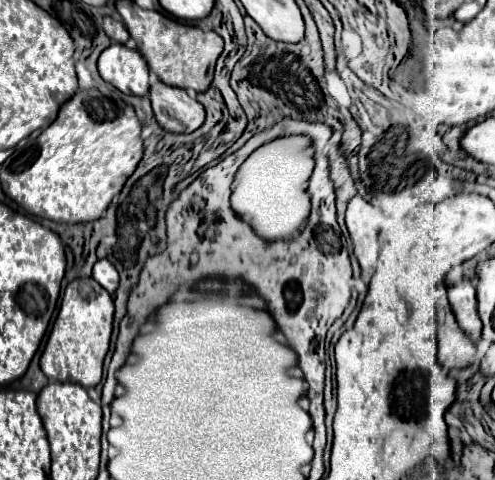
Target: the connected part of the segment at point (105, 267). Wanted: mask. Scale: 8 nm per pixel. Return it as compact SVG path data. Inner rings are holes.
M99 259L95 265L93 265L93 279L103 287L107 289L109 293L113 293L117 289L117 271L115 267L107 261L107 259Z

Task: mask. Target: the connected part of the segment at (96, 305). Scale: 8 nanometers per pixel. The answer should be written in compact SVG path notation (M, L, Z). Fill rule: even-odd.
M73 279L63 295L59 315L49 333L39 359L41 371L53 381L71 381L83 387L95 387L103 377L103 359L109 351L113 329L113 301L93 279Z

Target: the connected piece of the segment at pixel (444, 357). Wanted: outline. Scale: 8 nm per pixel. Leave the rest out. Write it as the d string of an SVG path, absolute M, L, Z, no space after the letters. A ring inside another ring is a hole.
M447 297L437 303L437 339L439 339L439 363L445 371L463 369L475 363L477 347L469 335L459 327Z

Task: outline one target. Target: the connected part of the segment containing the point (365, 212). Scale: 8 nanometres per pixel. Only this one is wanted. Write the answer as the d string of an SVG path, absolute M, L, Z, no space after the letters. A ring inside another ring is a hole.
M361 195L349 199L345 209L345 225L353 241L353 253L365 271L371 271L377 261L377 235L381 229L381 219L381 211L367 203Z

